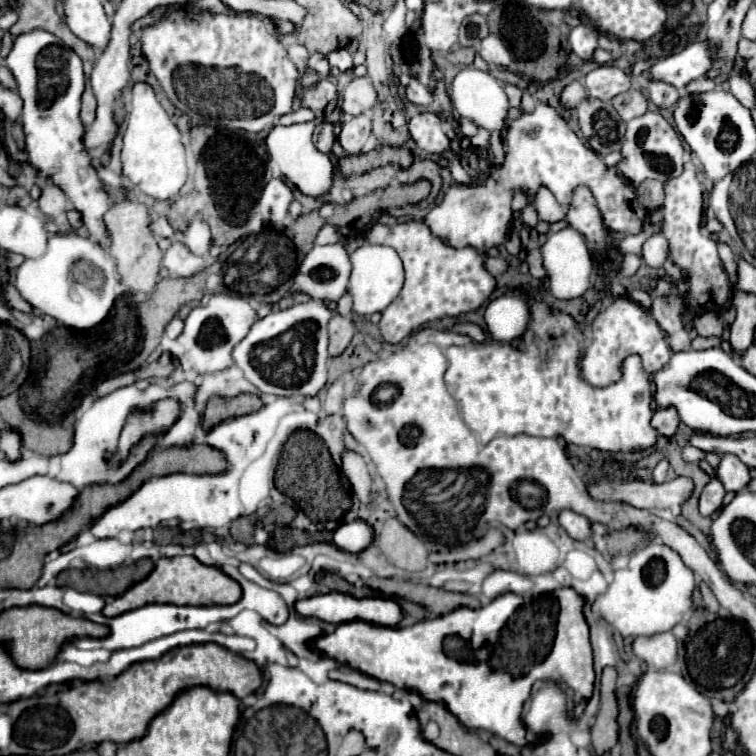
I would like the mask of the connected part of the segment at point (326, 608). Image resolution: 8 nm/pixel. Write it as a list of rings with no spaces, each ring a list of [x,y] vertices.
[[[325,593],[301,599],[295,603],[295,609],[303,617],[315,617],[325,623],[347,623],[347,621],[369,621],[375,625],[395,627],[403,615],[401,607],[393,599],[379,599],[379,597],[365,597],[355,599],[345,593]]]

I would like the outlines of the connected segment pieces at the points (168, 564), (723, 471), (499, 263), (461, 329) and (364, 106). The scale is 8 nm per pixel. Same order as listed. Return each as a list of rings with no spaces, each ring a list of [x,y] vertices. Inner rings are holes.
[[[161,557],[151,575],[135,583],[123,595],[111,599],[103,607],[105,617],[117,617],[125,611],[139,609],[147,603],[173,603],[173,605],[233,605],[241,599],[243,591],[235,579],[221,573],[219,567],[203,565],[195,557]]]
[[[723,455],[721,457],[721,465],[715,473],[715,477],[723,483],[723,487],[727,491],[741,491],[749,485],[751,481],[751,471],[745,463],[739,461],[739,457],[733,457],[733,455]]]
[[[485,257],[485,269],[487,269],[491,275],[499,277],[499,275],[507,269],[507,263],[505,263],[505,259],[501,259],[501,257]]]
[[[457,323],[457,325],[453,327],[453,331],[459,333],[459,335],[467,335],[467,337],[471,337],[473,341],[485,341],[483,329],[481,329],[479,325],[475,325],[475,323]]]
[[[357,77],[343,91],[341,111],[347,115],[359,115],[359,113],[371,109],[375,105],[375,101],[377,101],[377,93],[371,85],[371,79]]]

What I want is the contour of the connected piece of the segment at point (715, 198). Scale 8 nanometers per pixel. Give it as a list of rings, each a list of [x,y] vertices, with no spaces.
[[[729,177],[717,181],[705,199],[704,208],[709,208],[714,212],[714,216],[723,223],[727,230],[733,233],[730,234],[732,238],[739,238],[735,223],[733,223],[733,218],[729,213],[729,203],[727,203],[729,201],[729,193],[727,193],[729,183],[731,183]]]

